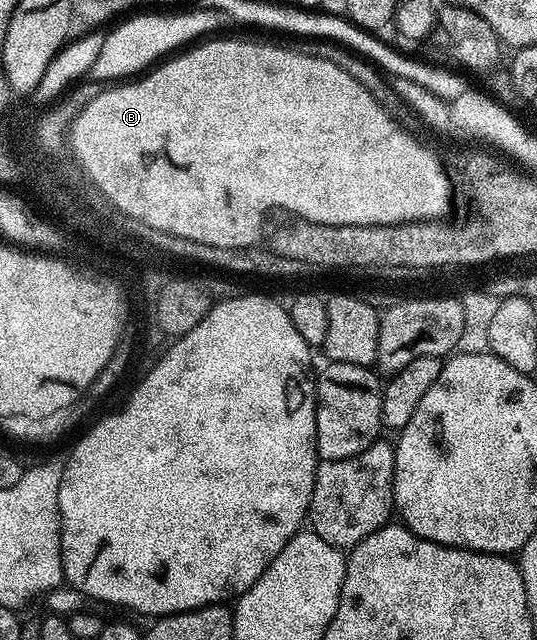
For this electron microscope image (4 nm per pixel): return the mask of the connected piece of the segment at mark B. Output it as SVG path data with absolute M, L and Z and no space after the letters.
M217 38L214 42L207 41L211 40L202 41L200 44L194 45L184 52L178 53L176 56L154 65L148 73L138 77L136 80L129 80L124 84L113 84L105 88L101 95L96 96L95 100L91 100L91 102L87 104L85 109L82 110L82 114L78 116L73 124L71 145L77 162L80 163L82 167L93 166L93 178L97 178L97 182L101 182L101 186L105 186L105 190L109 190L109 194L113 194L113 198L117 198L117 202L121 202L121 206L125 206L125 210L133 210L133 214L137 214L137 218L145 218L145 222L153 222L153 226L165 227L165 230L174 233L175 236L183 236L189 240L201 238L201 242L217 242L217 246L221 246L223 249L256 247L259 242L257 237L261 234L261 213L263 213L264 210L271 209L272 206L282 206L283 209L297 214L293 216L296 216L298 219L307 222L322 222L328 226L400 226L406 222L432 222L434 220L444 219L445 205L448 204L449 198L445 195L445 166L441 163L440 156L437 155L431 147L424 146L415 135L408 134L408 132L388 114L390 111L386 109L384 105L378 103L375 97L371 96L370 92L367 92L367 88L363 88L363 84L359 84L359 80L347 76L347 72L343 72L343 68L339 68L337 63L328 62L327 60L316 58L310 54L299 54L296 49L290 47L288 50L285 46L268 46L265 42L244 42L241 38Z

